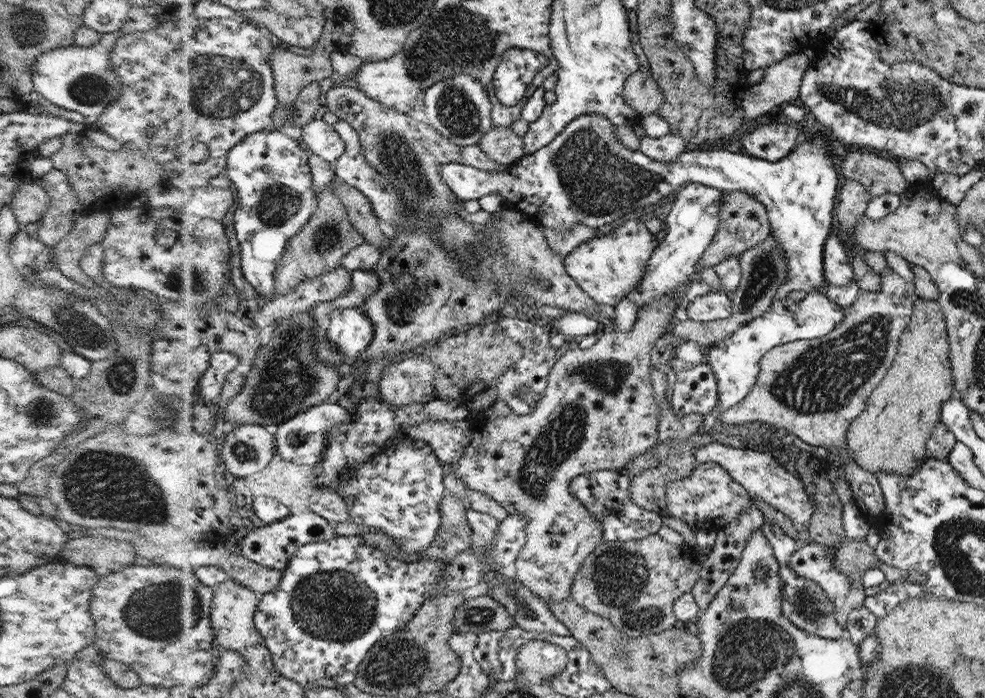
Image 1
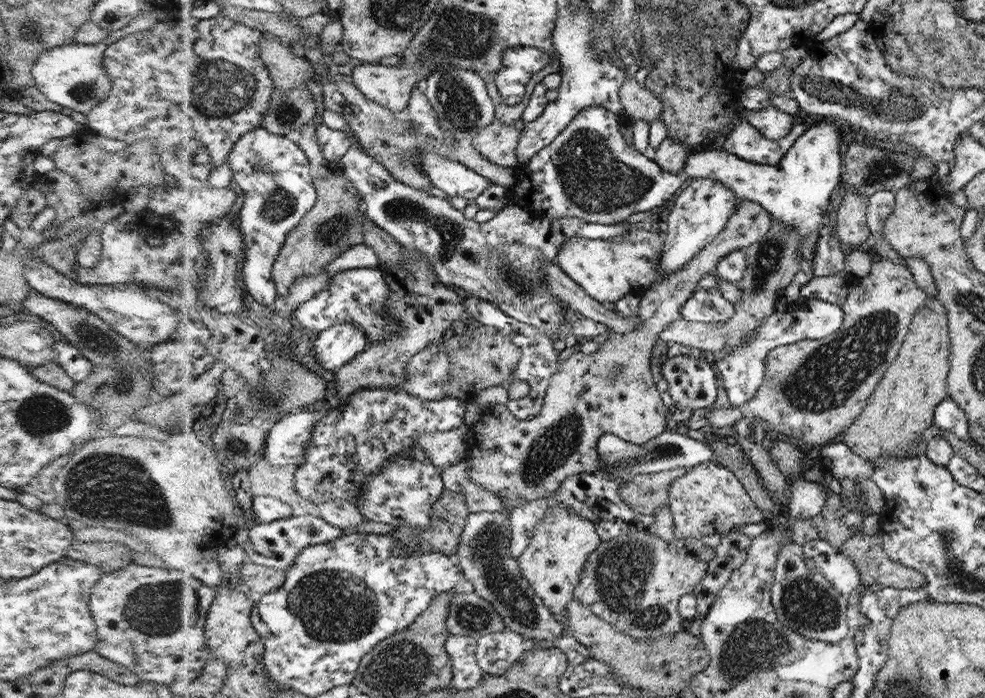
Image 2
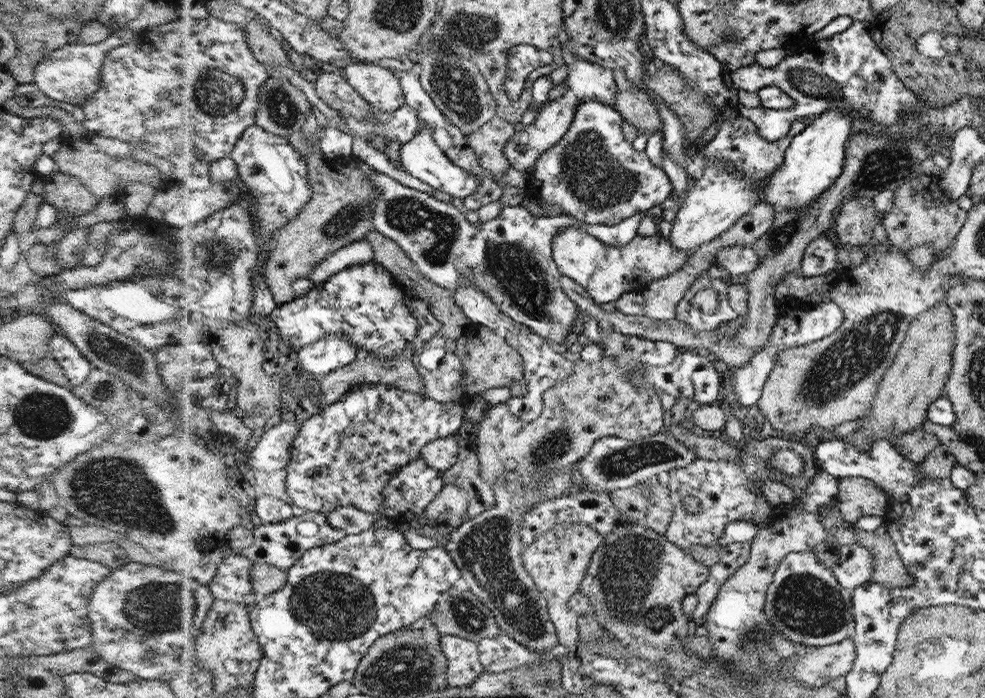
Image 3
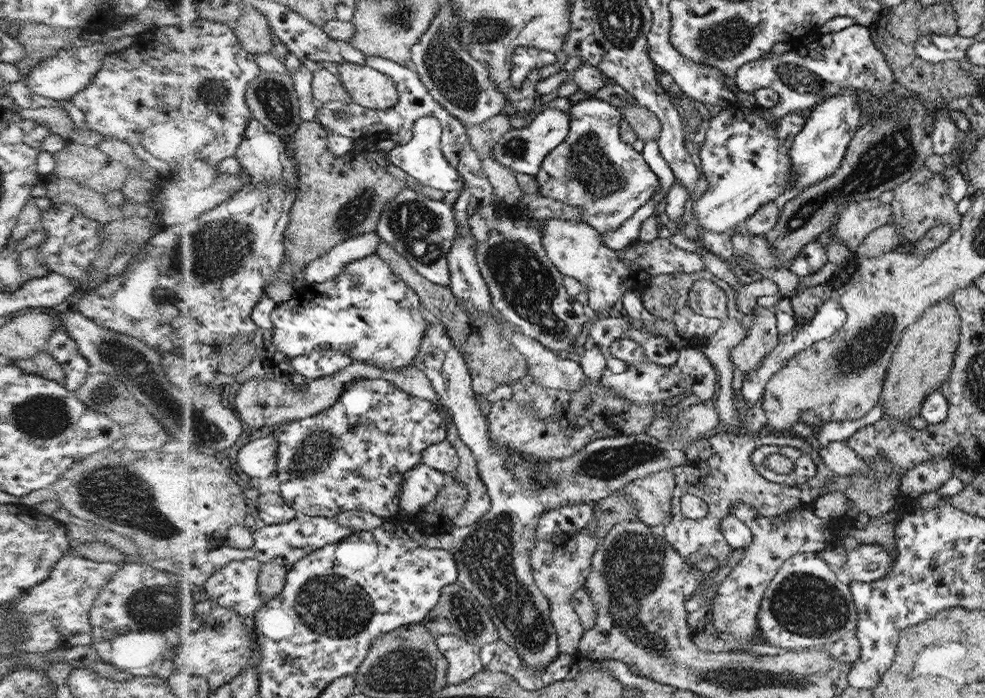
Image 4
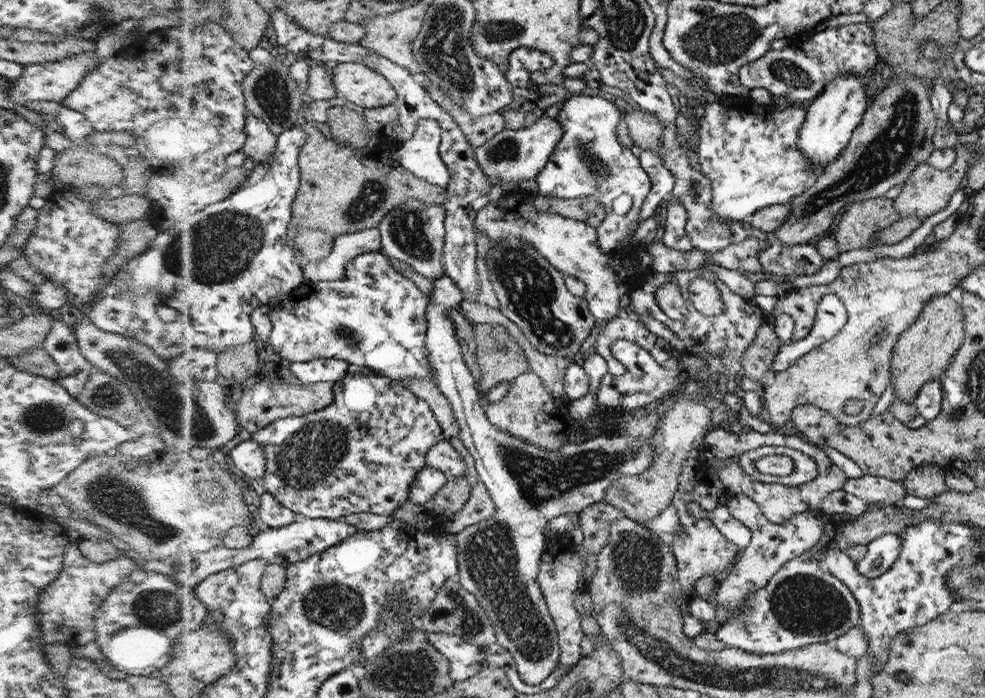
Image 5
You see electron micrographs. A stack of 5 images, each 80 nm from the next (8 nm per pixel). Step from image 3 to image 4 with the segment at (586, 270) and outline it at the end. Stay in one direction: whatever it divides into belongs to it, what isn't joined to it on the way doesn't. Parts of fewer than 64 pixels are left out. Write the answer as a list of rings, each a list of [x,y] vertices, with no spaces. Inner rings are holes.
[[[561,218],[537,219],[537,224],[541,226],[542,247],[547,252],[548,258],[553,262],[553,265],[566,276],[570,276],[586,285],[588,289],[587,309],[594,316],[597,312],[612,308],[618,300],[624,296],[626,290],[632,290],[648,284],[652,277],[658,275],[669,275],[676,273],[698,272],[703,266],[701,256],[696,252],[684,251],[678,246],[674,246],[669,238],[656,237],[653,242],[641,242],[638,240],[632,246],[624,249],[610,249],[604,244],[601,239],[602,234],[593,226],[586,222],[578,222],[575,220],[564,220]]]

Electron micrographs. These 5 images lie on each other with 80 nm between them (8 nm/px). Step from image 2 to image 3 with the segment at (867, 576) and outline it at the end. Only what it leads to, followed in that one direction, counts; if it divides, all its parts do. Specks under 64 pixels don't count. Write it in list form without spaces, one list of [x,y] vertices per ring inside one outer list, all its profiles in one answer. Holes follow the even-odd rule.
[[[884,523],[874,531],[856,528],[853,533],[858,537],[856,543],[865,546],[875,558],[875,568],[868,584],[885,589],[914,586],[914,577],[908,575]]]

